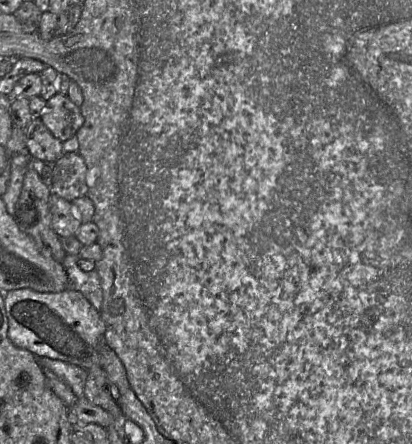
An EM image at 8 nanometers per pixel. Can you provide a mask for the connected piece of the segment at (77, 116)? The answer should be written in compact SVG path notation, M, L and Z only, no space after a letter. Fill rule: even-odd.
M61 93L47 100L40 118L51 134L61 142L74 137L84 123L80 107Z

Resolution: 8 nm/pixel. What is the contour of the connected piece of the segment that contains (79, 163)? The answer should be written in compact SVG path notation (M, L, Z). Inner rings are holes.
M64 153L47 169L50 193L69 202L87 195L86 172L84 159L79 153Z

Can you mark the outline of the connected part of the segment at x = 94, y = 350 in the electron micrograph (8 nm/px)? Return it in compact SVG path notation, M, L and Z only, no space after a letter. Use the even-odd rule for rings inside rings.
M17 289L3 294L8 320L8 337L18 348L31 352L35 357L47 357L78 366L86 371L99 366L100 346L105 344L105 323L82 293L65 289L57 293L41 293L31 289Z

